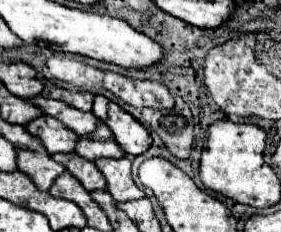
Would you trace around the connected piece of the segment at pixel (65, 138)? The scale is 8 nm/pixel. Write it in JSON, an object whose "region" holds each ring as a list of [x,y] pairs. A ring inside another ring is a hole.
{"region":[[[40,116],[32,122],[28,122],[26,130],[30,134],[34,134],[36,138],[40,138],[50,154],[74,152],[76,140],[80,140],[74,132],[68,132],[68,128],[64,128],[60,124],[60,120],[52,118],[52,116]]]}

